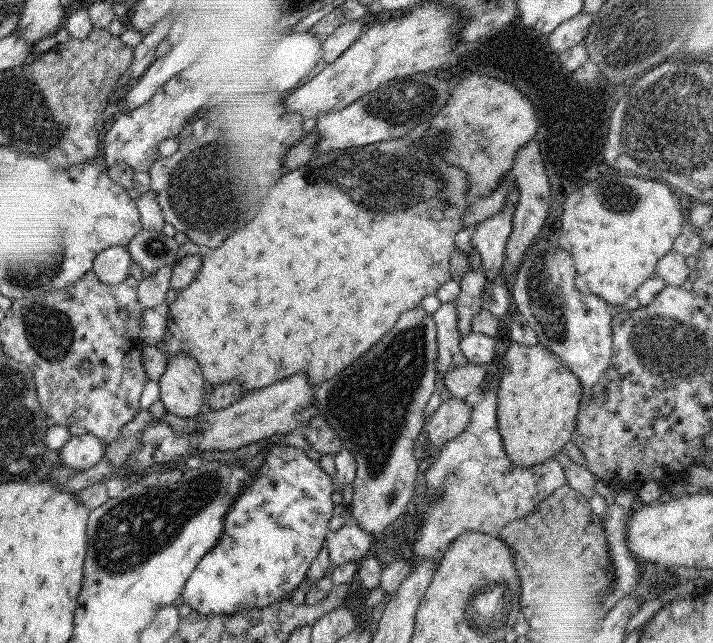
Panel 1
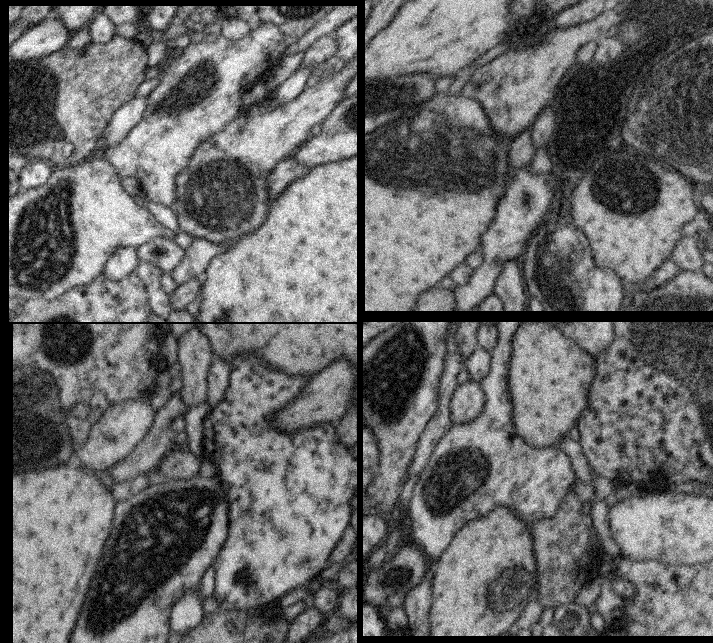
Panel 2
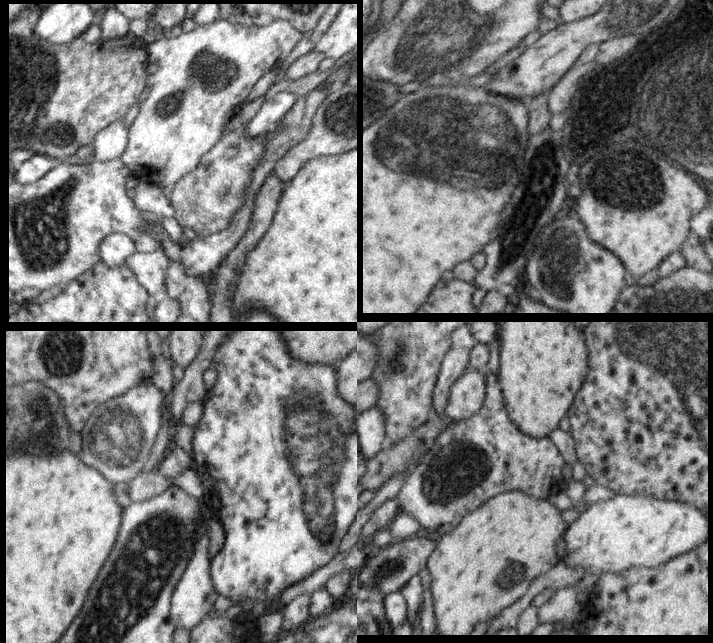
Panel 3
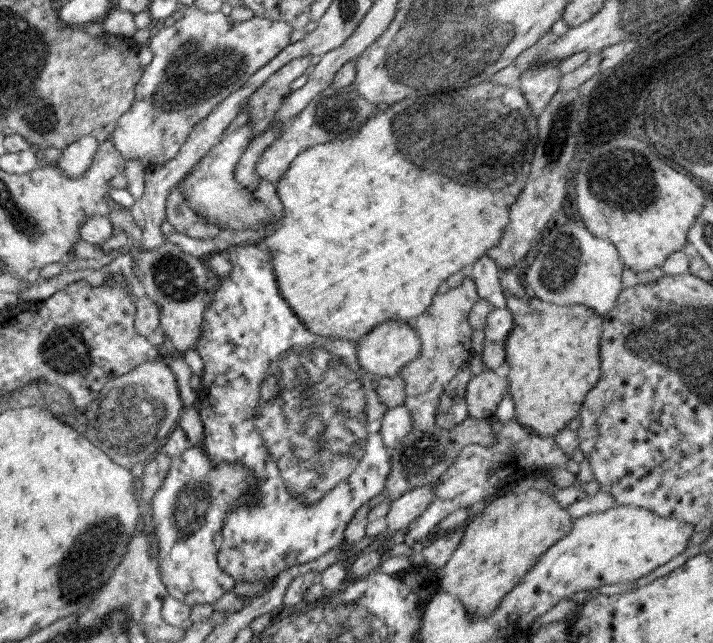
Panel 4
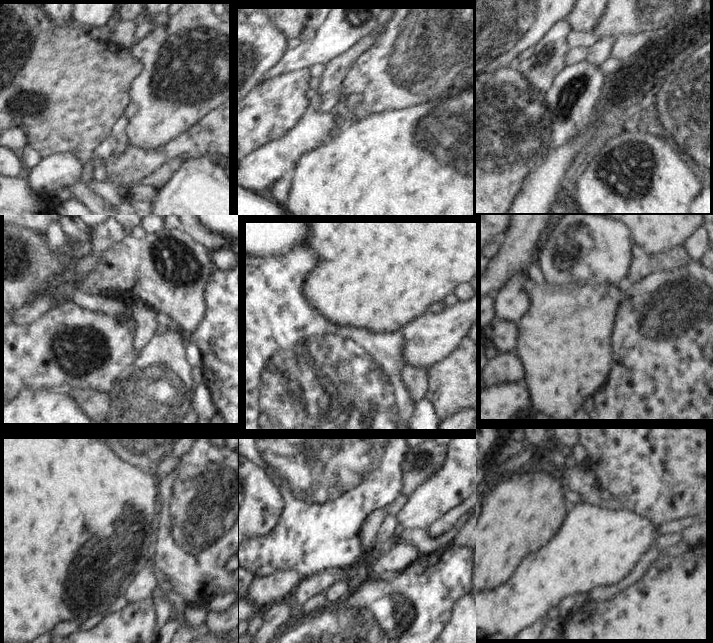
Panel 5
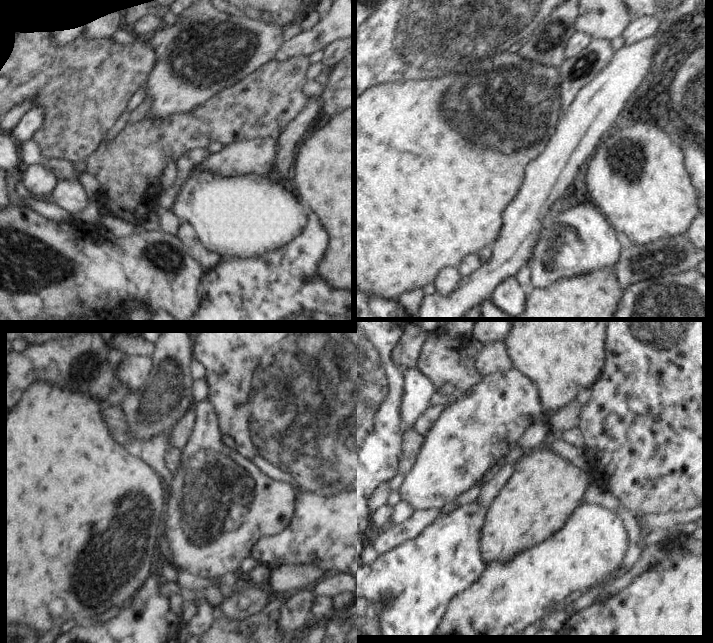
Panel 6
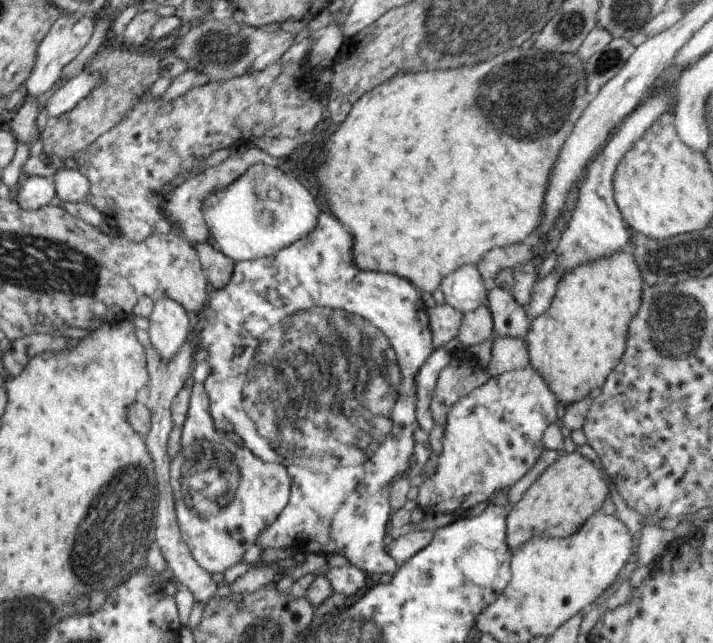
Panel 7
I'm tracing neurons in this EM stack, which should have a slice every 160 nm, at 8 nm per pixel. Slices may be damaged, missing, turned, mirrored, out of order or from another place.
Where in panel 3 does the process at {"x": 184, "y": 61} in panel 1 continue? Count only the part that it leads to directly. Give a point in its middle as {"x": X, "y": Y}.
{"x": 108, "y": 145}

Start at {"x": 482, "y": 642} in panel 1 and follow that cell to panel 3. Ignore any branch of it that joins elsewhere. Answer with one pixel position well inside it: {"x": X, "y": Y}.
{"x": 486, "y": 563}

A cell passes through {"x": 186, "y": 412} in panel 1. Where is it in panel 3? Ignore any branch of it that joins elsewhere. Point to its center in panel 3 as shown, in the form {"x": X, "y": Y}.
{"x": 185, "y": 340}

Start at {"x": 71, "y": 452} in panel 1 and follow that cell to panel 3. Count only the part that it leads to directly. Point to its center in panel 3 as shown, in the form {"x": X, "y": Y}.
{"x": 119, "y": 438}

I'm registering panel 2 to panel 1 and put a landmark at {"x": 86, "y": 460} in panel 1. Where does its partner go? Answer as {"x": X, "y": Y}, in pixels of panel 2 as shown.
{"x": 98, "y": 462}

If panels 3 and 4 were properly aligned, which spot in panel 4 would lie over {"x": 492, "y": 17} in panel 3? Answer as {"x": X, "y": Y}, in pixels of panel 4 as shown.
{"x": 486, "y": 26}

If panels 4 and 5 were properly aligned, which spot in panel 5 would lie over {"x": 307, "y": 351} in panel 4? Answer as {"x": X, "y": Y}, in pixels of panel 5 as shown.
{"x": 315, "y": 359}

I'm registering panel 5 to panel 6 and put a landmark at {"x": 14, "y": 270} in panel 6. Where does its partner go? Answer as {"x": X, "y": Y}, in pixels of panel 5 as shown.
{"x": 23, "y": 266}

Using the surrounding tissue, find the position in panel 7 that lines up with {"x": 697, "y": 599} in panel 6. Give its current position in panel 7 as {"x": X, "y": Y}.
{"x": 709, "y": 607}

